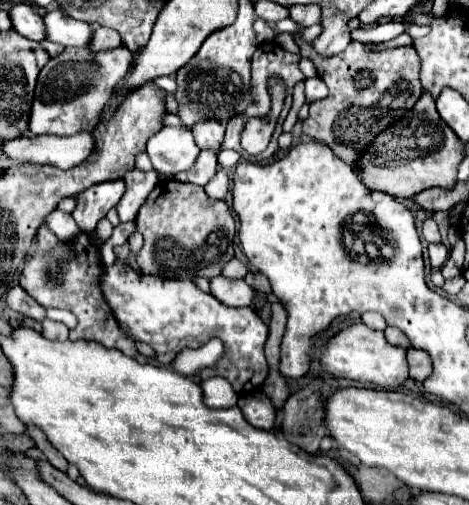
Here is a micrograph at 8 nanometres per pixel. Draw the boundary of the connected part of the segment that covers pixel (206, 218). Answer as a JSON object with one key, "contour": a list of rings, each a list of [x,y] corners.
{"contour":[[[173,179],[159,183],[141,205],[135,223],[145,239],[137,253],[137,265],[143,273],[173,279],[191,279],[193,275],[211,279],[233,257],[235,219],[231,209],[225,201],[211,199],[199,185]]]}

